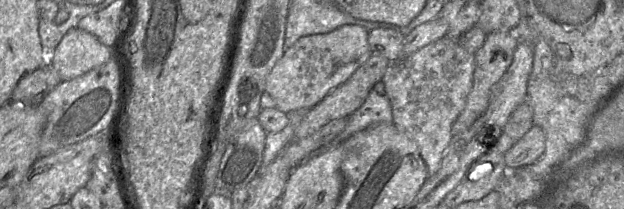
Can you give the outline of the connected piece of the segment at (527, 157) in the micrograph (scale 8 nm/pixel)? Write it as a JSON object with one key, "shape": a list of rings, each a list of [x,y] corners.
{"shape":[[[534,124],[530,130],[505,154],[508,168],[521,167],[536,162],[545,151],[545,135]]]}

